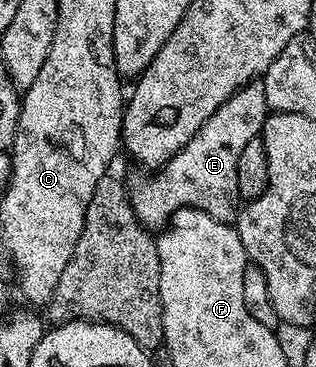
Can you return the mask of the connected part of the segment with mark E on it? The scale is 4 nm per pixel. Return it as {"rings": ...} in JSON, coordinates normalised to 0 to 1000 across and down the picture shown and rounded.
{"rings":[[[829,223],[778,226],[737,259],[649,341],[516,455],[487,471],[453,471],[443,488],[408,499],[415,567],[434,580],[446,613],[500,635],[538,608],[547,580],[589,564],[636,569],[703,608],[731,608],[763,572],[750,515],[750,439],[788,384],[823,376],[832,332],[851,294],[839,275]]]}

